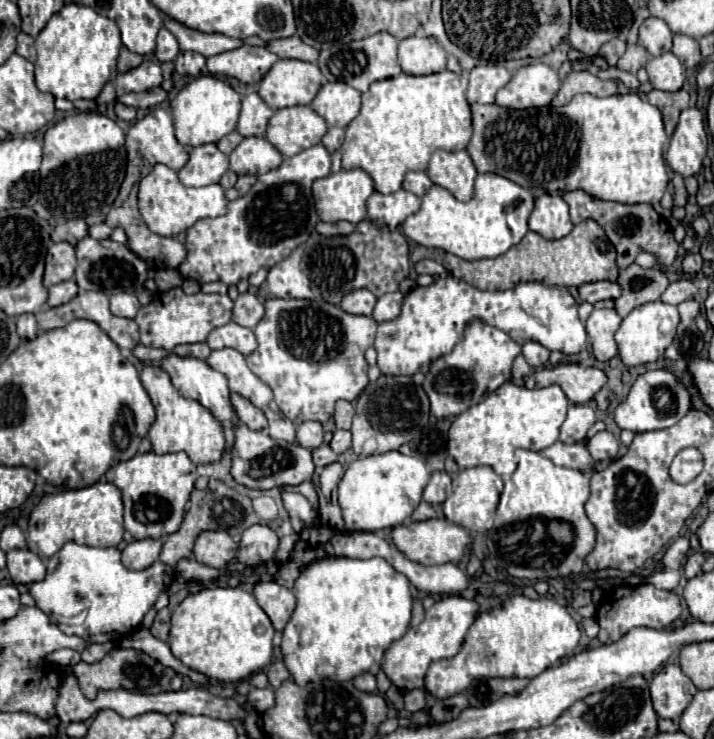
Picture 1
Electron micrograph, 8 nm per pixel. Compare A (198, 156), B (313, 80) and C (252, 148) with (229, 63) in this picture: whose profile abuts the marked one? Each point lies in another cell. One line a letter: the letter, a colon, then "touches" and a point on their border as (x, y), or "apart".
A: apart
B: touches (266, 73)
C: apart

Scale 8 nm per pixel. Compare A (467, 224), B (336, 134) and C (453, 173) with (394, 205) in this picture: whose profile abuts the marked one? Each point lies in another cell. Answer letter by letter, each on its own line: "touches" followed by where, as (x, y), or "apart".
A: touches (411, 214)
B: apart
C: apart

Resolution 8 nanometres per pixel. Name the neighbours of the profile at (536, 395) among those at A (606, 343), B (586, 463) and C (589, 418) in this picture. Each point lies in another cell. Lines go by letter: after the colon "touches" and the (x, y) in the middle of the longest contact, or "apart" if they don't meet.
A: apart
B: touches (548, 445)
C: touches (562, 423)

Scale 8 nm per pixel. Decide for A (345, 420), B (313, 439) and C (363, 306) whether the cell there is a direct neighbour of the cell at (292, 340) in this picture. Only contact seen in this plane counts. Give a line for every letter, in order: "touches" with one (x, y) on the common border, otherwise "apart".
A: touches (335, 404)
B: touches (309, 419)
C: touches (354, 313)

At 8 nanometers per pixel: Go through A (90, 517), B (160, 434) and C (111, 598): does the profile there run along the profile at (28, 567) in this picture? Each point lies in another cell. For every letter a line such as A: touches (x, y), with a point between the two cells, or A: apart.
A: touches (35, 553)
B: apart
C: touches (44, 577)

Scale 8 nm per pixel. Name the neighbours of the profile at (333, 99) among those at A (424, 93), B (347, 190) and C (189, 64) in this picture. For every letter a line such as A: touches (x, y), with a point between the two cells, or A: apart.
A: touches (357, 114)
B: apart
C: apart

